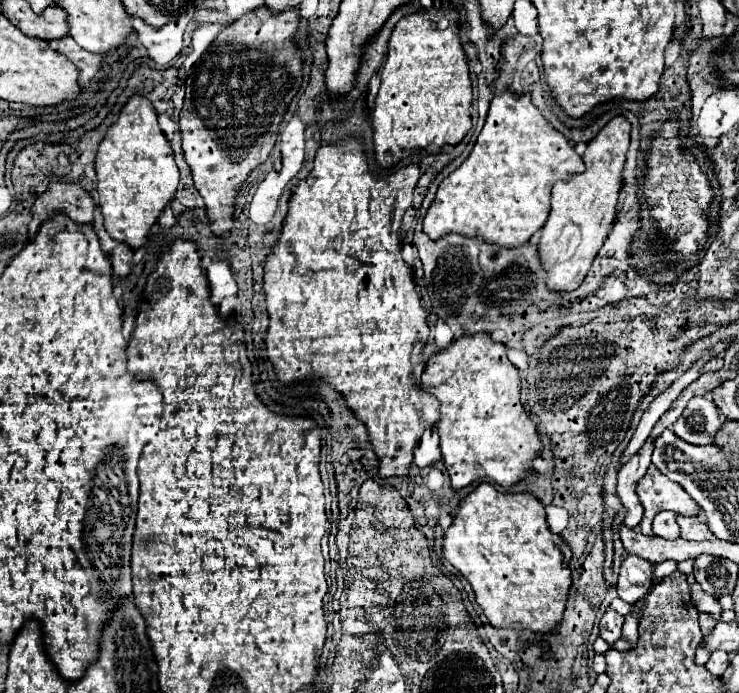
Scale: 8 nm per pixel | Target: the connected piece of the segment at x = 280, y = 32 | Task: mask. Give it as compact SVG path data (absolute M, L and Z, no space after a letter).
M268 8L252 10L250 14L244 14L228 24L216 36L216 40L196 62L192 74L186 78L186 96L180 112L182 150L192 170L194 186L206 204L206 214L214 236L224 236L234 228L232 214L236 208L238 188L248 180L254 168L266 162L276 144L284 112L302 86L302 52L294 40L298 22L298 10L286 10L282 14L272 14Z

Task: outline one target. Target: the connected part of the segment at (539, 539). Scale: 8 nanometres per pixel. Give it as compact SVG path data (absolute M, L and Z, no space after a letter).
M480 484L460 502L458 516L444 536L444 556L470 582L476 594L476 602L494 628L518 628L546 634L560 626L572 584L568 566L572 560L572 550L560 536L550 532L544 506L534 494L506 494L498 492L492 484Z

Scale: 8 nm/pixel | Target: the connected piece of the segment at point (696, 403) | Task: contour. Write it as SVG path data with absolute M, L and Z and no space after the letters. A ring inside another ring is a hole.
M696 396L670 430L688 444L706 446L714 444L714 436L720 426L720 410L716 410L714 402L706 400L704 396Z

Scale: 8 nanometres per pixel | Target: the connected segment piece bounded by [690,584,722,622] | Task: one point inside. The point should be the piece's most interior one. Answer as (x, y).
(704, 604)

